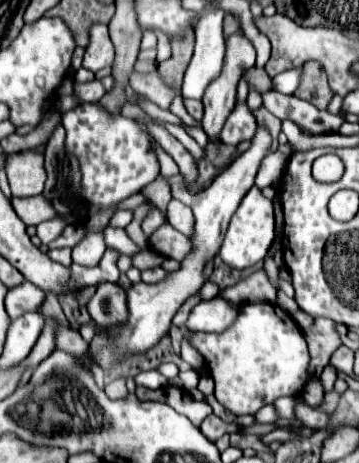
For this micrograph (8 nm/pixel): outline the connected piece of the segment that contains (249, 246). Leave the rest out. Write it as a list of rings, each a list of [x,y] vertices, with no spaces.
[[[253,187],[241,201],[235,215],[231,217],[225,239],[223,239],[217,255],[233,269],[247,269],[267,257],[267,251],[269,251],[273,239],[275,239],[273,203],[269,199],[265,199],[257,187]]]

